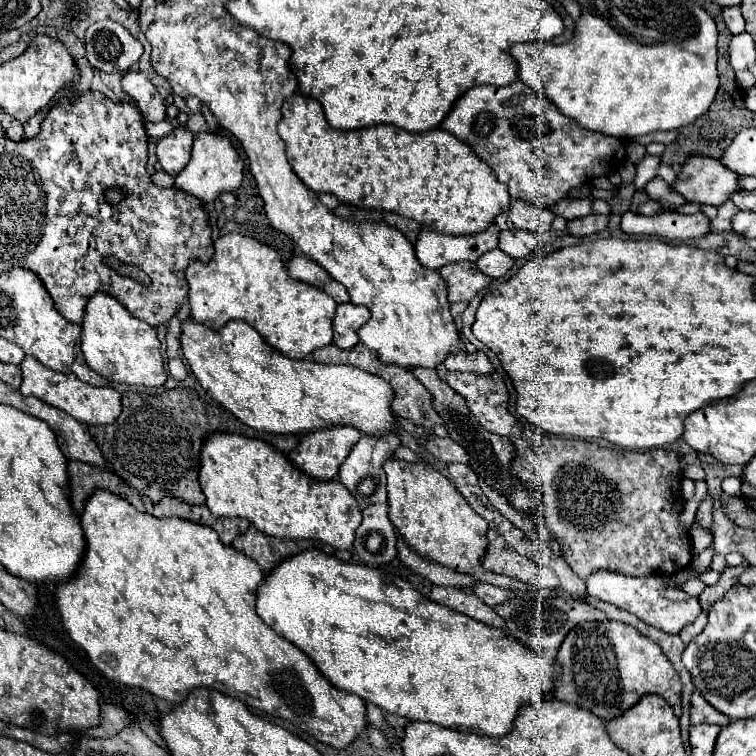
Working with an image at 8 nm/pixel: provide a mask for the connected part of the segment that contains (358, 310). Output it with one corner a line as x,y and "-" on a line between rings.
339,304
333,318
333,344
349,350
359,342
357,330
369,320
369,310
355,304

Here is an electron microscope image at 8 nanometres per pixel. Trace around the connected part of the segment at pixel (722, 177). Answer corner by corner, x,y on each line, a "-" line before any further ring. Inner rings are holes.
691,156
677,174
673,188
687,202
719,206
739,190
737,178
739,176
735,172
715,158

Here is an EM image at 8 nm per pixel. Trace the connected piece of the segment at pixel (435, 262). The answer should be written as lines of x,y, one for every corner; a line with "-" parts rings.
491,224
485,232
469,236
447,236
425,226
415,242
415,256
431,270
439,270
451,262
477,262
479,256
497,248
497,234
499,228
495,224

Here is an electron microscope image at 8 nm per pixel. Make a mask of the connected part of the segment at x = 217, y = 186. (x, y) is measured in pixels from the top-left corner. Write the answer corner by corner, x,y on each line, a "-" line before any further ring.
203,132
203,134
195,136
191,160
175,178
175,188
197,196
197,200
201,200
201,202
213,202
223,192
235,192
241,186
243,168
245,168
245,164
241,160
241,156
237,154
237,150
233,148
229,138
211,134
211,132

